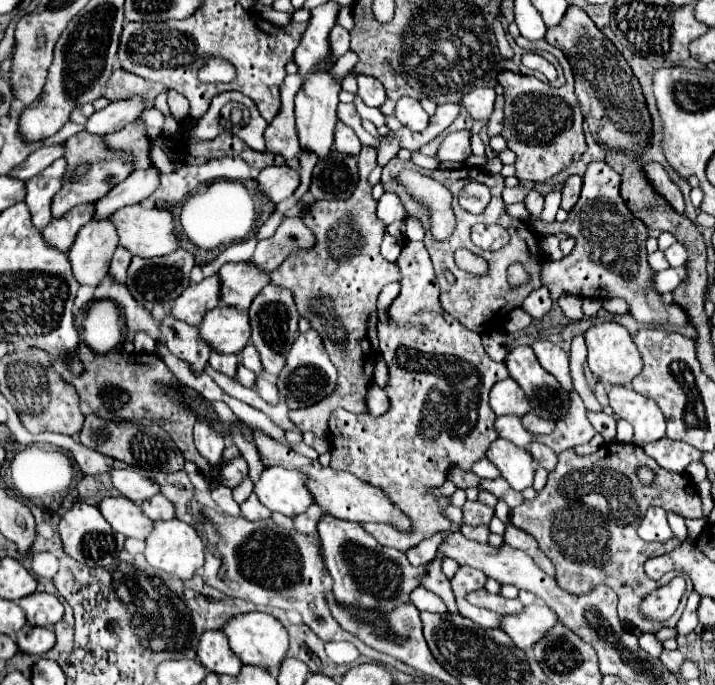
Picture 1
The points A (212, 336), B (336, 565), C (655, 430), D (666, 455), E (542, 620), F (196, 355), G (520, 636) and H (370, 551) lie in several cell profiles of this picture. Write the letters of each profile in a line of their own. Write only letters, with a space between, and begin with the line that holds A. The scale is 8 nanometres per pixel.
A
B H
C
D
E G
F

